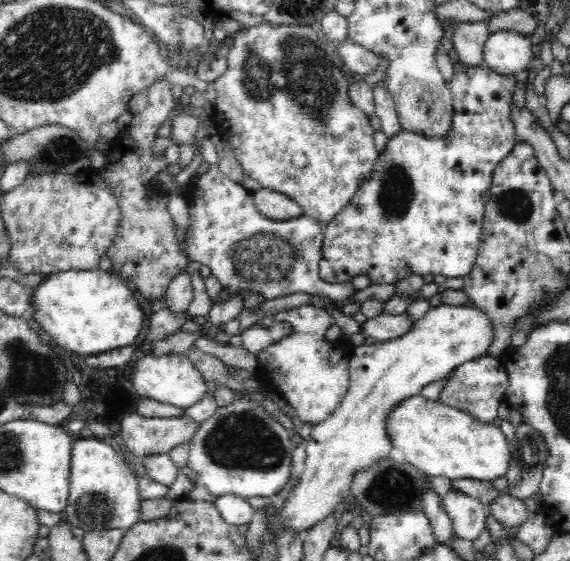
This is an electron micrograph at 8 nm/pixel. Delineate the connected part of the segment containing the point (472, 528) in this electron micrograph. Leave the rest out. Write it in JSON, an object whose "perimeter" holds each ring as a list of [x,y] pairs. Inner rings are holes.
{"perimeter":[[[453,488],[442,498],[442,505],[448,517],[452,520],[452,525],[457,537],[463,540],[469,540],[469,542],[473,542],[479,538],[479,535],[484,531],[485,518],[487,518],[487,512],[489,512],[487,505]]]}

